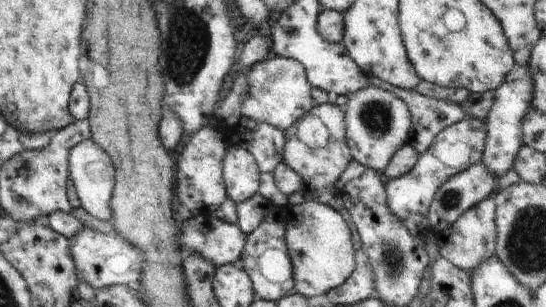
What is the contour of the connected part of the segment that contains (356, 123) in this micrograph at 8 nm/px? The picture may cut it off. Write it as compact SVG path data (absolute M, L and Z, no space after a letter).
M366 86L348 98L349 101L342 109L346 124L346 141L351 149L351 156L364 167L382 174L392 156L409 140L411 113L405 101L382 87Z

